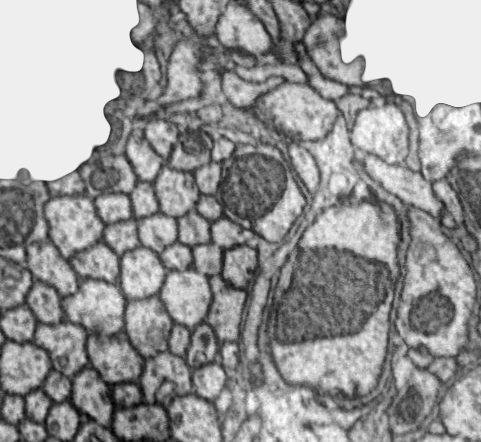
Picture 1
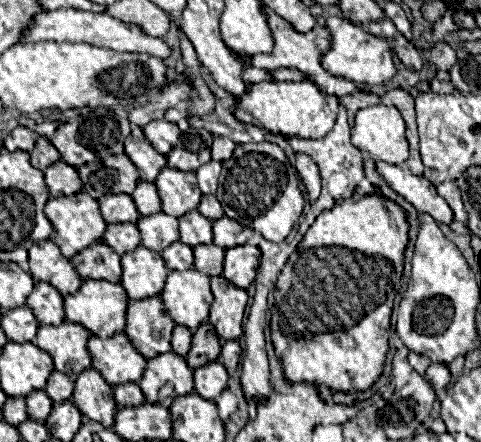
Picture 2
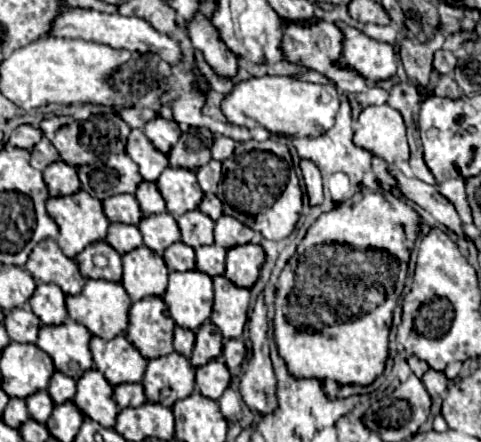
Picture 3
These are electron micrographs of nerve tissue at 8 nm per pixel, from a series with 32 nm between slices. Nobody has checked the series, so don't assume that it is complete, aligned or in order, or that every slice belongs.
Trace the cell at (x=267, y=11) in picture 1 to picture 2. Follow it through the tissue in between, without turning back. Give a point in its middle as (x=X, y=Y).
(x=301, y=51)

